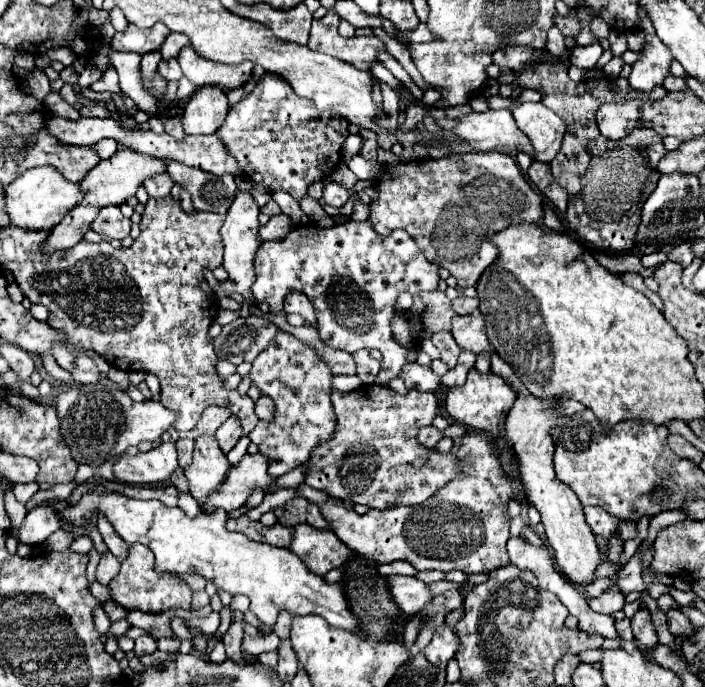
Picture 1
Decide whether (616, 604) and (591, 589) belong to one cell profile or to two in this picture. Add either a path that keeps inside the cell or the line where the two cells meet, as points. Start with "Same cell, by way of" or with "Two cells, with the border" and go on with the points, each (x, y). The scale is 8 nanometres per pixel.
Two cells, with the border (588, 599), (597, 598), (598, 596), (600, 596), (600, 594), (602, 594), (602, 592), (607, 591), (607, 589), (611, 587), (611, 585), (615, 581)

